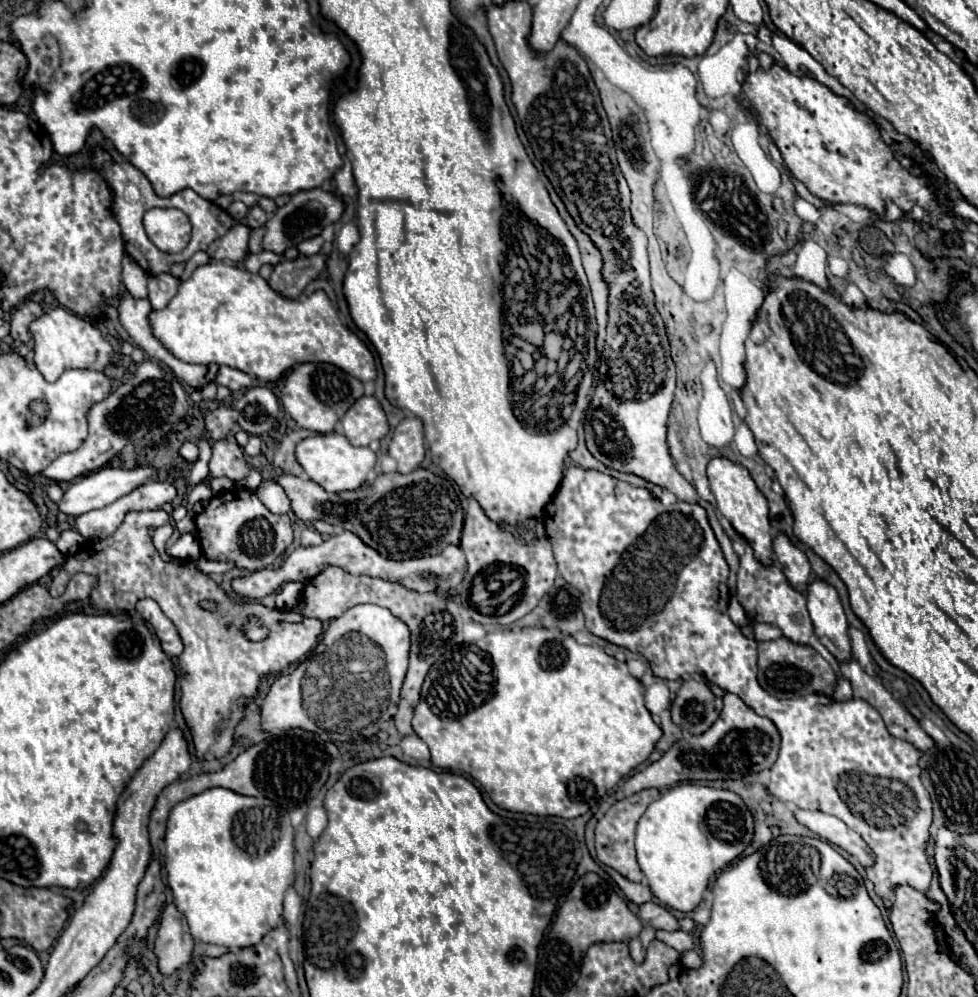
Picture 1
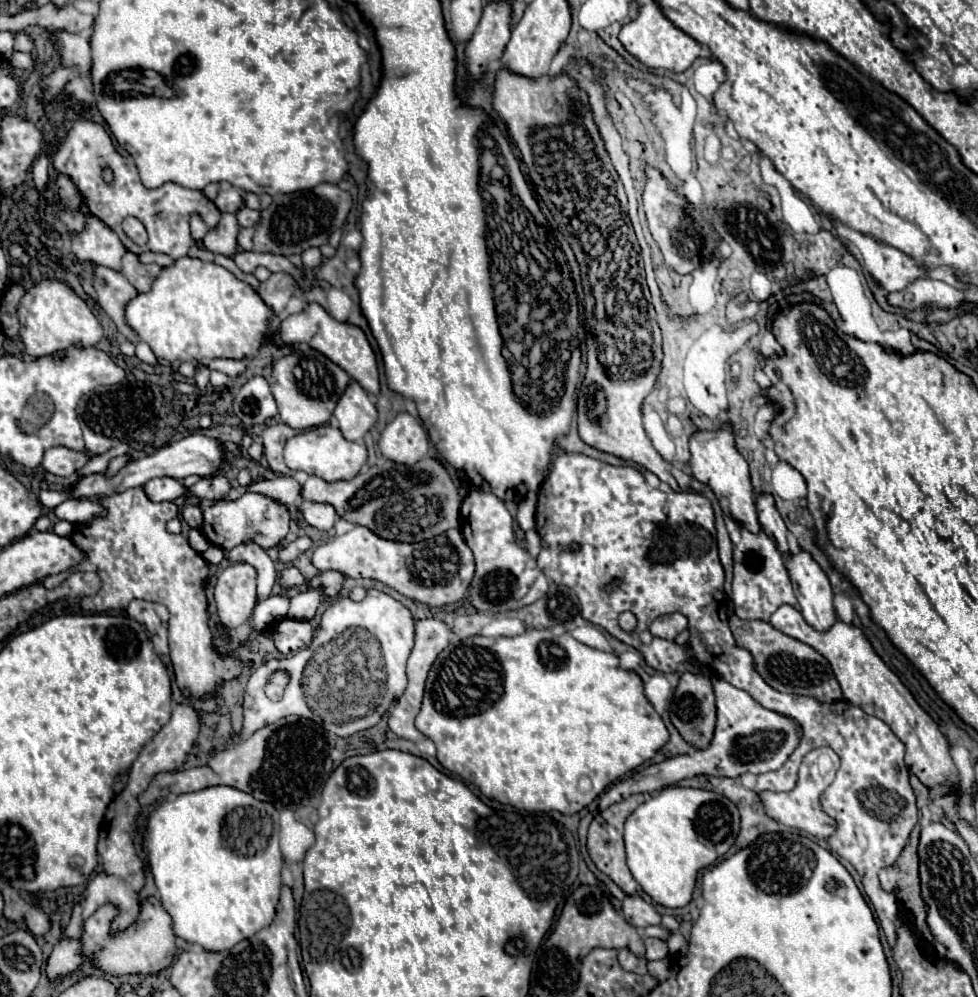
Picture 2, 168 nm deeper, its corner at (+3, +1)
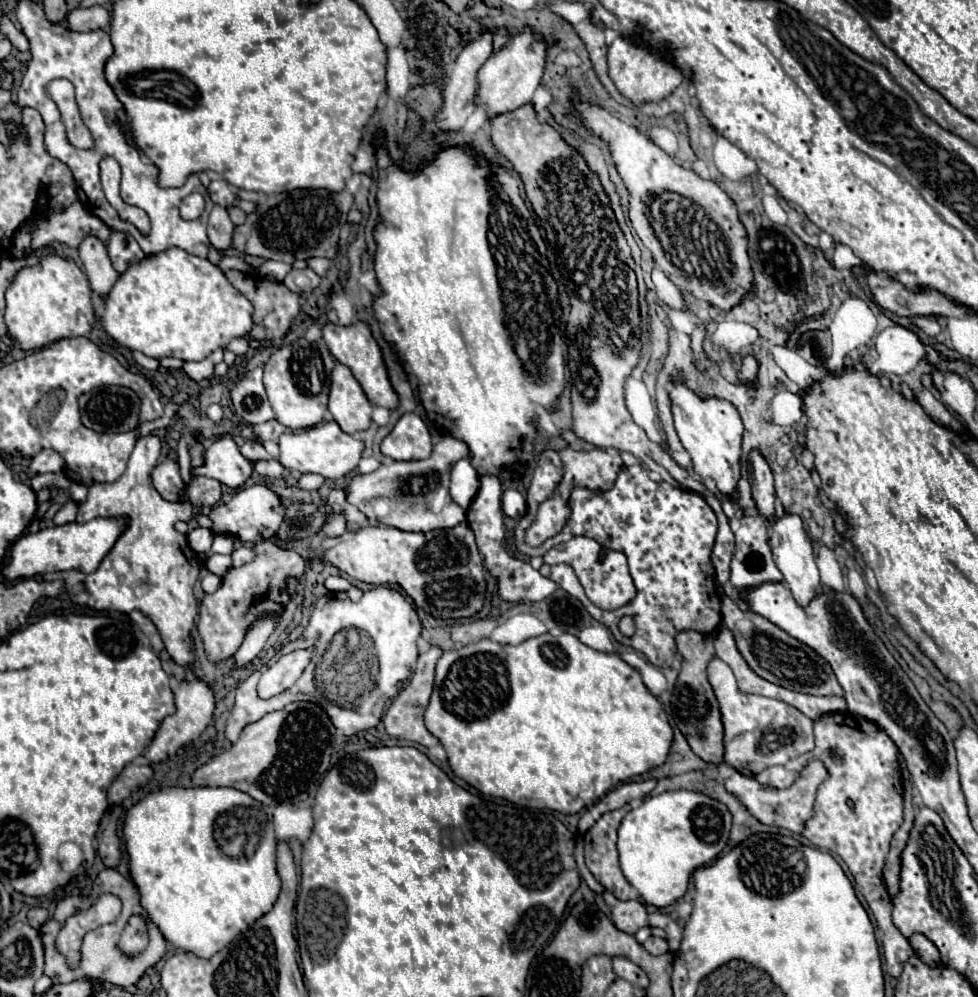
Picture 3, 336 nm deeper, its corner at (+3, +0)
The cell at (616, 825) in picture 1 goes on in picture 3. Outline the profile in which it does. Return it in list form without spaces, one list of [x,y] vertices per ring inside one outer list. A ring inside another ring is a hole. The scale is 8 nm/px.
[[[630,804],[606,812],[586,834],[584,834],[584,856],[586,866],[594,874],[594,878],[612,892],[618,900],[630,900],[632,886],[624,878],[618,862],[618,850],[616,850],[616,832],[622,822],[622,818],[632,810]]]

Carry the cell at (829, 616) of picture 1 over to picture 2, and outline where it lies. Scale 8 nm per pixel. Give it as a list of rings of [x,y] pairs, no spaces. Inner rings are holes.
[[[808,551],[790,553],[784,565],[788,569],[800,613],[814,629],[826,631],[826,627],[830,627],[830,623],[836,619],[832,605],[834,593],[826,573]]]

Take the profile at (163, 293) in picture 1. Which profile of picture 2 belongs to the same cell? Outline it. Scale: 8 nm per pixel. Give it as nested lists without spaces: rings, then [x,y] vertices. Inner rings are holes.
[[[126,251],[124,257],[122,257],[122,275],[142,293],[142,291],[148,291],[150,289],[150,283],[152,279],[158,275],[162,267],[160,265],[144,265],[140,263],[138,255]]]

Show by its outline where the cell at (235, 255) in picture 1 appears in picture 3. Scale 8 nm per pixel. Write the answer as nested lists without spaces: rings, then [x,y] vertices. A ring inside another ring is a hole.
[[[214,206],[214,210],[210,212],[210,218],[208,218],[208,240],[210,240],[210,244],[216,250],[224,252],[232,244],[232,234],[234,234],[234,224],[228,216],[228,210]]]

